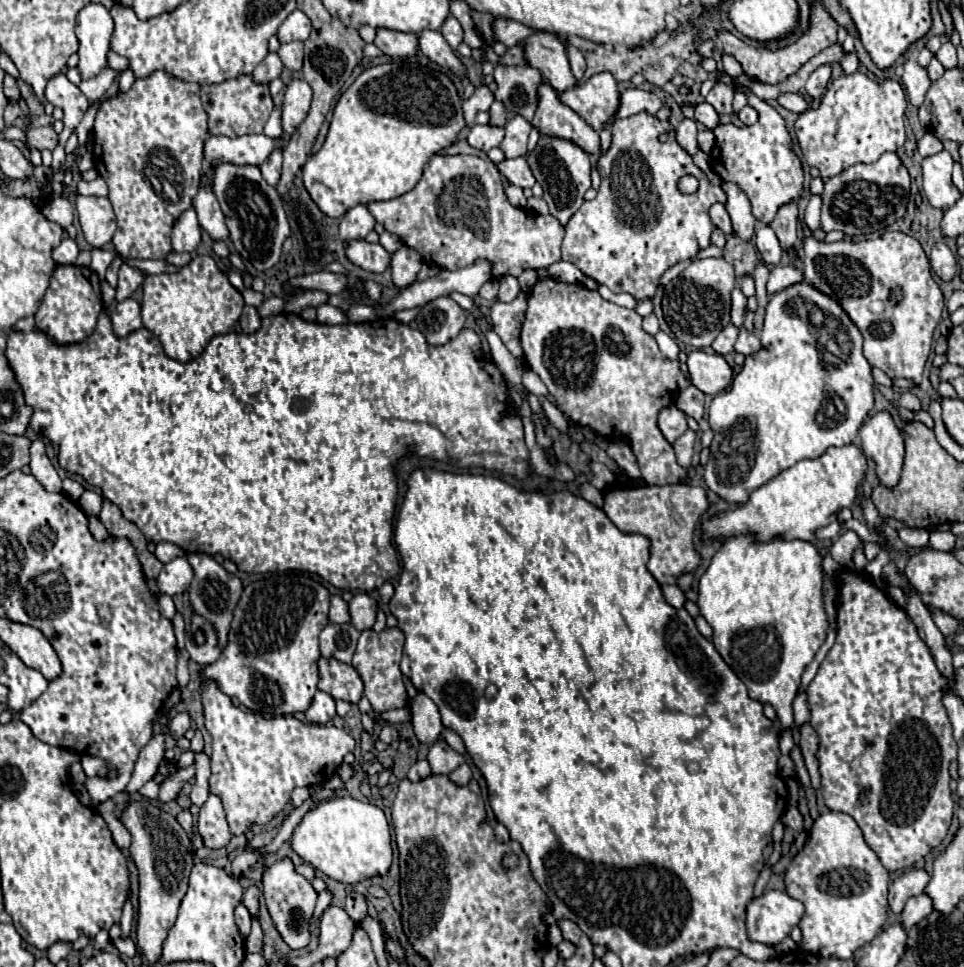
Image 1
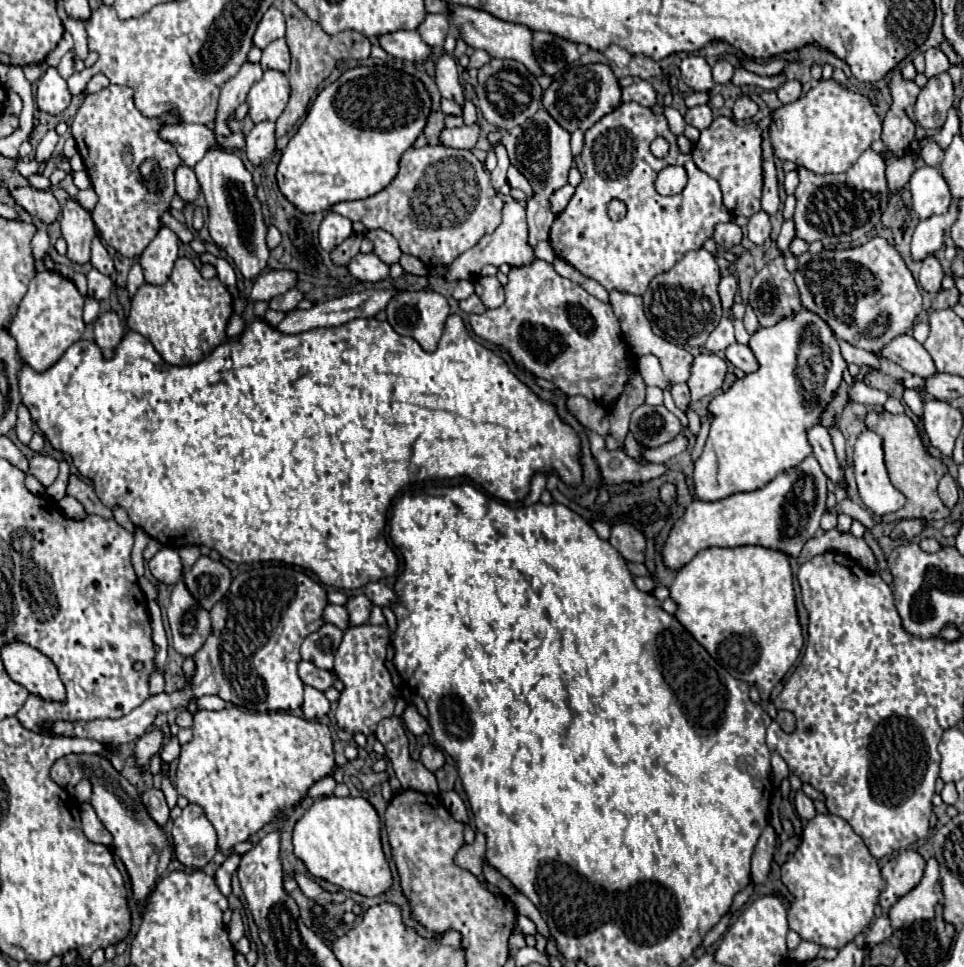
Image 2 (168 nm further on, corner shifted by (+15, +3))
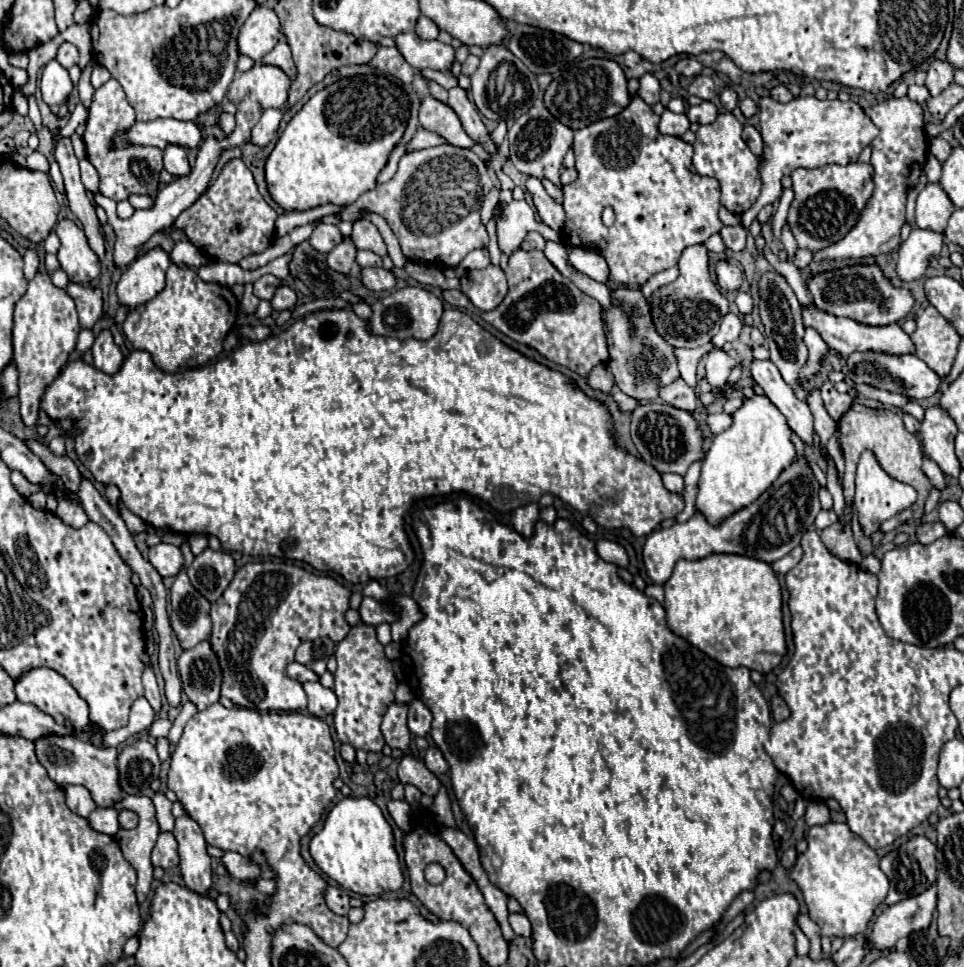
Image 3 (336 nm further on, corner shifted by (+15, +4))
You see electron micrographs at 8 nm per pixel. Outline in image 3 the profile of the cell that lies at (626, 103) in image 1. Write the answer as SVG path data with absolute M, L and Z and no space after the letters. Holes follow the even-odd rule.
M644 74L640 78L640 92L638 92L638 96L644 102L648 102L650 106L660 102L660 84L658 84L658 80L652 74Z

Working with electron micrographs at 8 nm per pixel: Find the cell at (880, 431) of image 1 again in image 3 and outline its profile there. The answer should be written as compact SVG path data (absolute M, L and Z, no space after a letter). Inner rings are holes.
M866 450L860 456L858 462L858 470L856 470L856 496L854 496L854 508L858 512L858 522L860 528L866 536L872 536L874 532L880 530L880 524L886 522L888 518L892 518L894 514L906 510L908 506L912 506L916 502L916 490L904 482L898 482L894 478L890 478L878 464L876 456Z

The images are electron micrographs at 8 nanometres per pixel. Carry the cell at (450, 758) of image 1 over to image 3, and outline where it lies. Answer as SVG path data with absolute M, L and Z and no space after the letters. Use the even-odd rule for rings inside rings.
M430 746L430 748L426 750L424 764L426 764L426 768L428 768L430 772L434 772L436 776L440 776L440 774L444 774L444 772L448 770L448 762L444 760L442 752L440 752L436 746Z

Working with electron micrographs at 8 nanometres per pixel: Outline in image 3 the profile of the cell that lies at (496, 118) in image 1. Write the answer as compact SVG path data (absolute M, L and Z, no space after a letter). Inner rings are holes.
M420 128L412 140L406 144L406 154L408 152L414 152L414 150L422 150L422 148L428 148L428 146L438 146L438 144L444 144L444 138L436 138L436 134Z

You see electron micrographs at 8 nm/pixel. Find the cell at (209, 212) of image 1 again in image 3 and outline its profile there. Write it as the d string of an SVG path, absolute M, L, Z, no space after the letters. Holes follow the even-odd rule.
M168 144L162 150L162 160L164 160L164 170L168 170L172 176L180 176L180 174L188 174L190 164L186 158L186 148L178 146L178 144Z

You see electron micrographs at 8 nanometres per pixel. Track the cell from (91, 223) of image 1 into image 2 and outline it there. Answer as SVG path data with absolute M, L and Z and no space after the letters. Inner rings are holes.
M68 199L66 205L62 207L60 227L62 227L62 237L68 243L68 257L74 263L88 263L90 243L94 237L98 237L92 213L84 209L76 199Z

